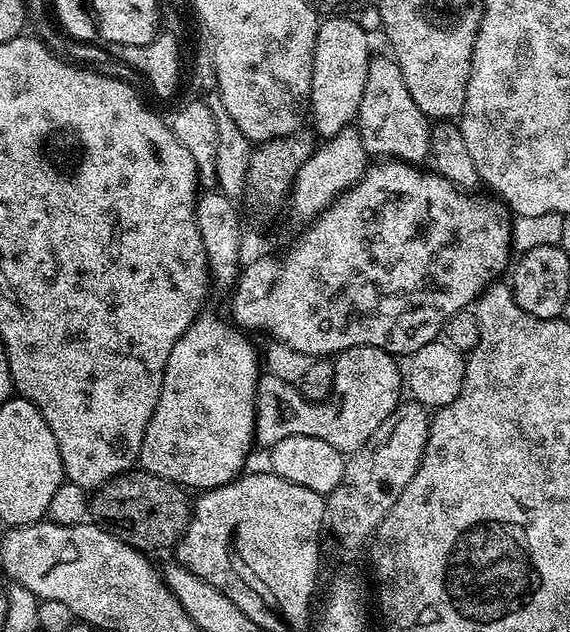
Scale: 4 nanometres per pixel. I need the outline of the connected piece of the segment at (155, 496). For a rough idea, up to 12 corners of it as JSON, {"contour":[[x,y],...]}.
{"contour":[[142,470],[94,489],[91,520],[144,554],[191,521],[180,485]]}

